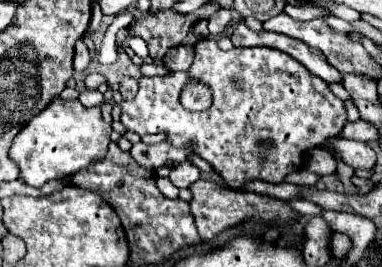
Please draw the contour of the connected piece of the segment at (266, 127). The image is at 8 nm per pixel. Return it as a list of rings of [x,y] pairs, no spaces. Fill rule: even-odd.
[[[204,38],[196,42],[194,52],[194,62],[186,72],[140,78],[136,98],[122,104],[120,122],[126,130],[140,136],[166,134],[166,142],[176,148],[192,146],[234,190],[246,180],[282,182],[288,172],[302,166],[302,154],[308,148],[322,146],[328,136],[340,134],[348,122],[342,100],[328,90],[326,82],[306,72],[302,64],[280,50],[220,50],[212,38]],[[236,78],[240,78],[240,88],[234,84]],[[192,80],[212,90],[212,106],[208,110],[190,112],[182,106],[180,92]],[[262,140],[272,140],[274,148],[262,152]]]

